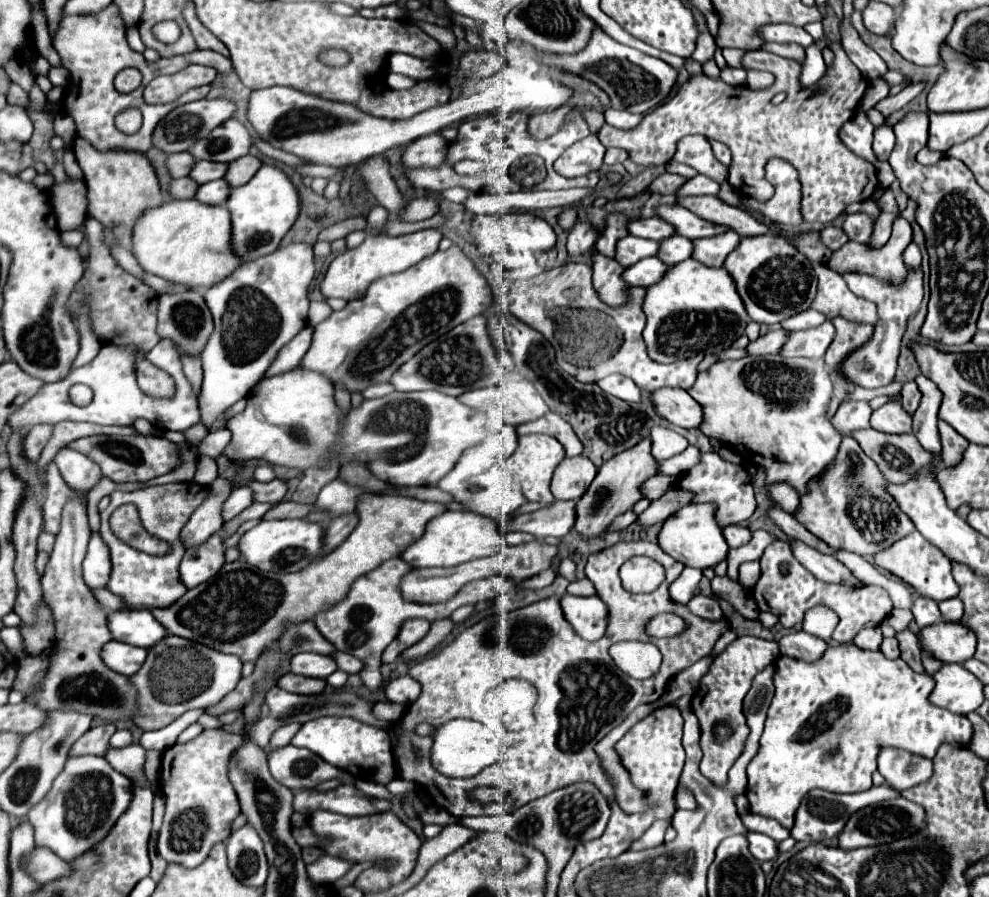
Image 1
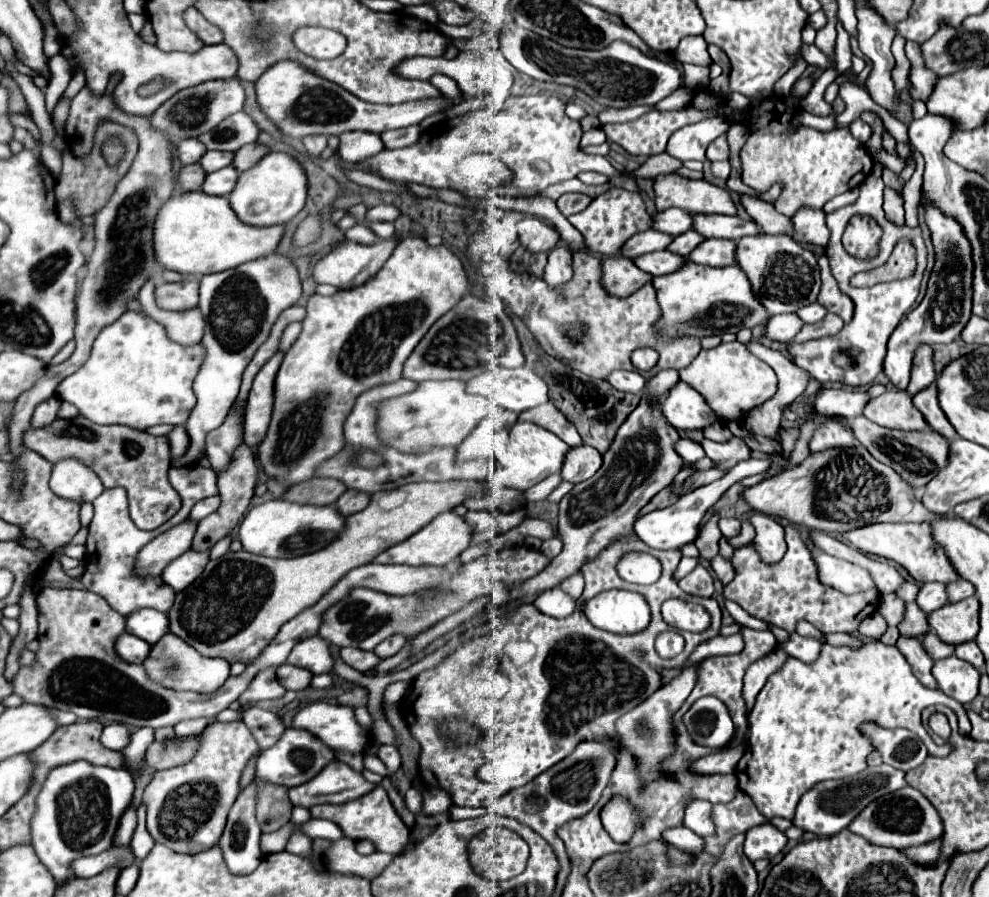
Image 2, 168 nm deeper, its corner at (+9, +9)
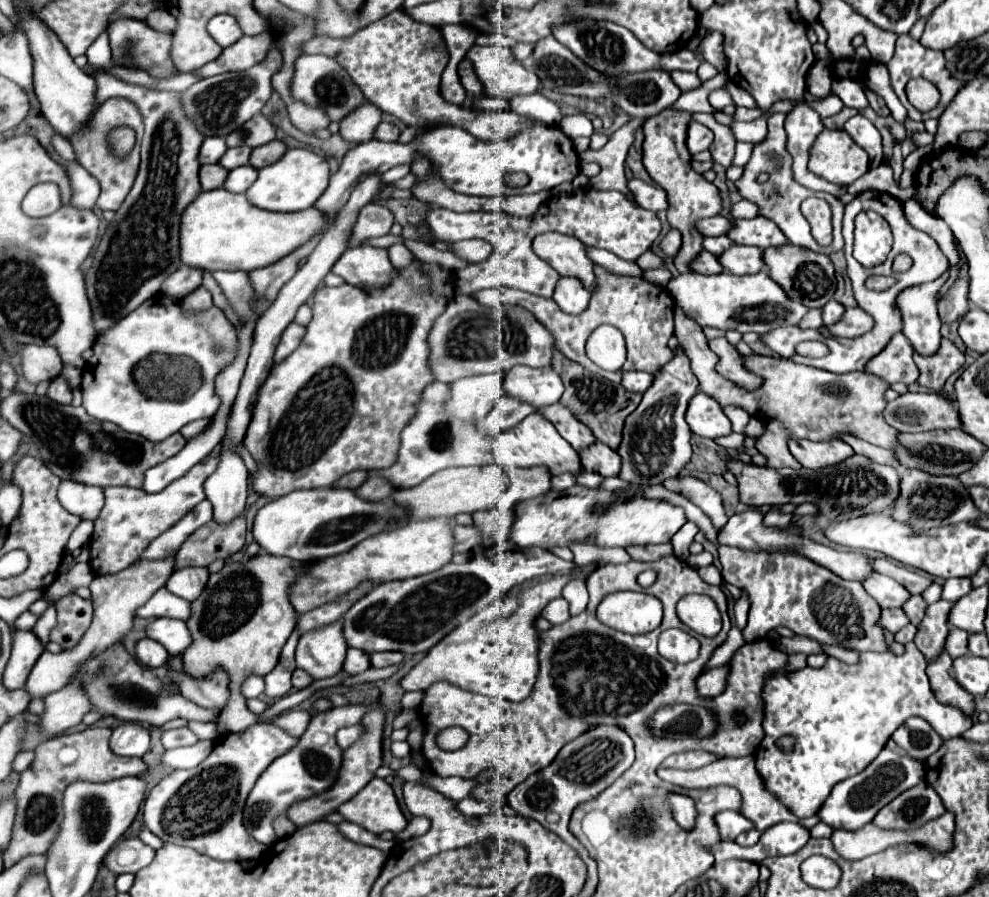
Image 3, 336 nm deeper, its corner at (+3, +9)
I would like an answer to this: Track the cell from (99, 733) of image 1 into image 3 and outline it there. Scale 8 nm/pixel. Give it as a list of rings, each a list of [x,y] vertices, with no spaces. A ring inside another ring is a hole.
[[[87,728],[83,732],[55,736],[35,750],[35,762],[21,774],[21,782],[15,792],[15,826],[9,850],[3,854],[5,868],[25,858],[25,854],[43,854],[55,840],[63,822],[63,792],[71,782],[109,782],[123,776],[141,776],[147,766],[141,758],[123,758],[109,748],[111,728]]]

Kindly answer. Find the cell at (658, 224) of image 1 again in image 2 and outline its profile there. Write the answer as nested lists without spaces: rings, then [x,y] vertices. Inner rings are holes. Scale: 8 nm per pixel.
[[[667,208],[663,212],[657,212],[651,218],[651,228],[665,232],[665,234],[671,234],[671,236],[679,236],[679,234],[691,230],[691,218],[685,210]]]

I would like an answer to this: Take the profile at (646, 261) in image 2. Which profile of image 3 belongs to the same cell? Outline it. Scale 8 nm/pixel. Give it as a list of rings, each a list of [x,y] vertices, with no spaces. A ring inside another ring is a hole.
[[[701,252],[701,258],[695,258],[693,260],[693,264],[691,264],[691,268],[695,270],[695,272],[701,272],[701,274],[721,274],[725,268],[721,266],[721,262],[719,262],[719,258],[715,256],[715,254],[711,254],[711,252]]]

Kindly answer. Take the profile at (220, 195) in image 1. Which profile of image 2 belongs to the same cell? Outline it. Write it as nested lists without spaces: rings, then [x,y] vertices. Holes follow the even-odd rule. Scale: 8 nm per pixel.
[[[233,166],[211,172],[211,174],[205,176],[205,182],[203,182],[201,190],[207,192],[207,194],[213,194],[213,196],[227,196],[235,186],[237,176],[239,176],[239,172]]]

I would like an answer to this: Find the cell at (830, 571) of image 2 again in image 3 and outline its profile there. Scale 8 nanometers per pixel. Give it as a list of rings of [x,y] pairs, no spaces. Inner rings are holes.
[[[873,574],[869,582],[863,582],[863,586],[881,608],[901,608],[911,598],[911,594],[889,576]]]

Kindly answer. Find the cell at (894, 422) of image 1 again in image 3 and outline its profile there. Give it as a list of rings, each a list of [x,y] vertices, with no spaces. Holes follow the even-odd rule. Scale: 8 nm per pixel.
[[[907,392],[885,408],[885,420],[899,432],[927,432],[961,428],[959,410],[941,394]]]

